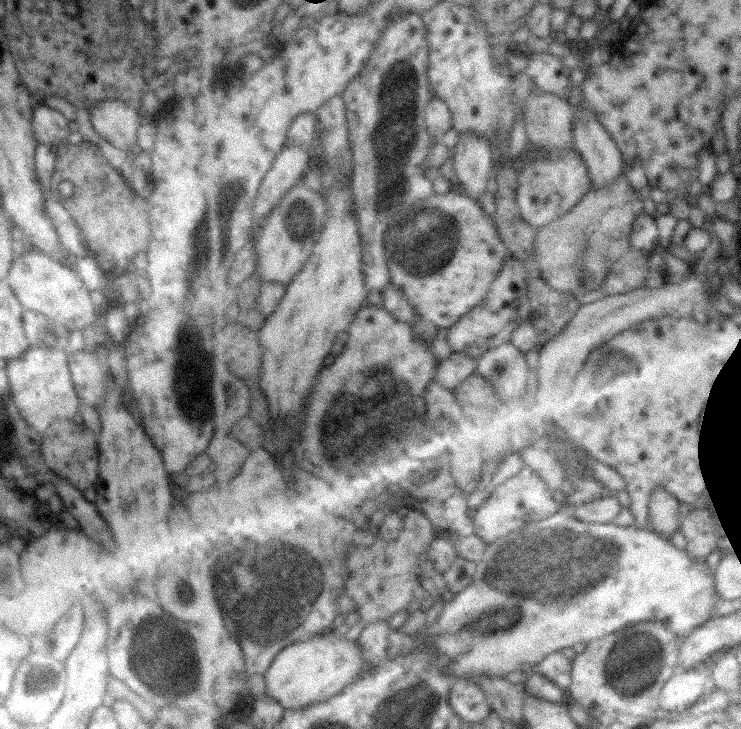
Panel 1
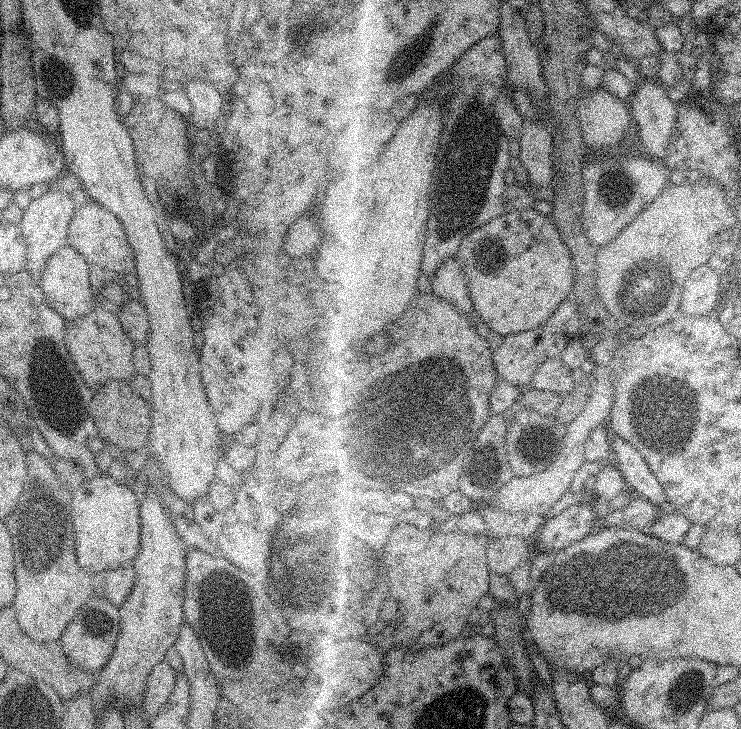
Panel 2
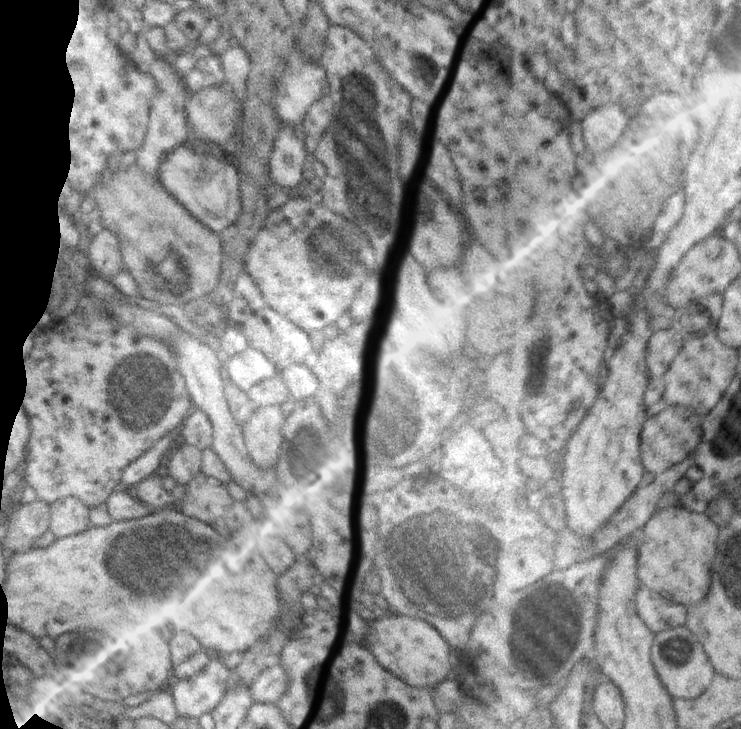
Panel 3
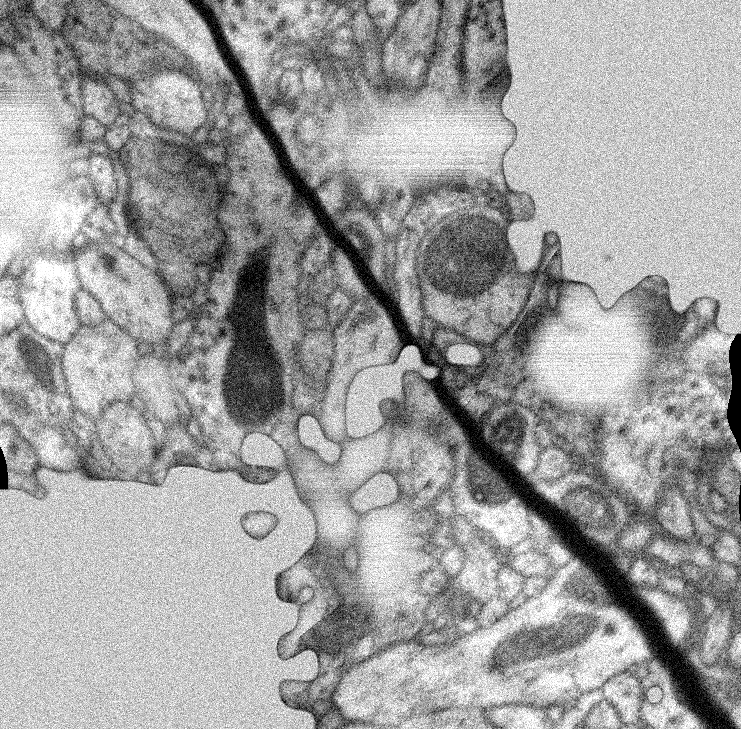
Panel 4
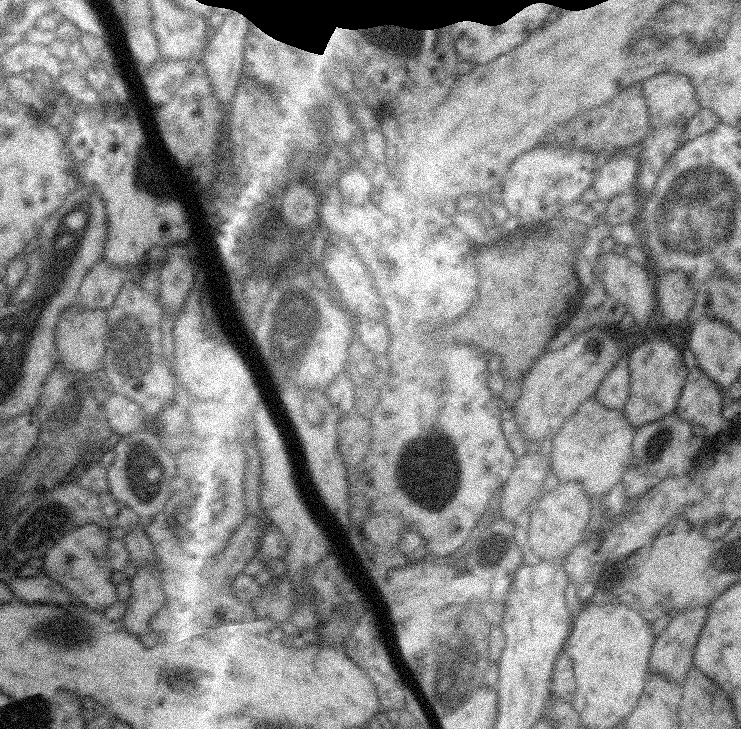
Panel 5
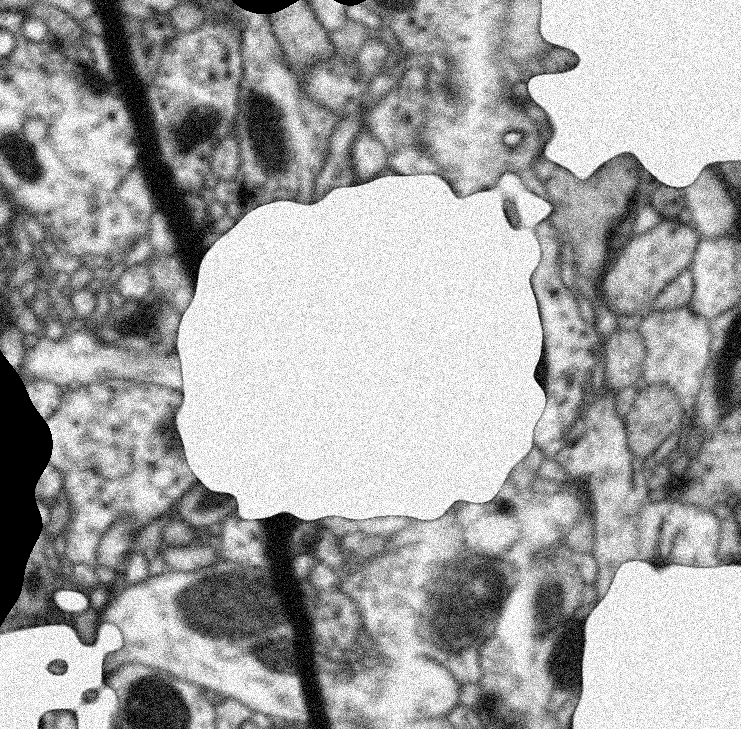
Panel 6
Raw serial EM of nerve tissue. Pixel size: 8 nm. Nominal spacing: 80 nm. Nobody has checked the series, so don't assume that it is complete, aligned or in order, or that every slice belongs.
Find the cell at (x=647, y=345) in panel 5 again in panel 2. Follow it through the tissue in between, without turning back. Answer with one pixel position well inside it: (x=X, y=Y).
(x=62, y=281)

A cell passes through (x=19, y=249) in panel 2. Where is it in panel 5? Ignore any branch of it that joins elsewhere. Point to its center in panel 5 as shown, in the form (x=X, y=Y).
(x=701, y=404)

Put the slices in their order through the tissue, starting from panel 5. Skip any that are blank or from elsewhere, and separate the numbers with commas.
5, 4, 6, 1, 3, 2

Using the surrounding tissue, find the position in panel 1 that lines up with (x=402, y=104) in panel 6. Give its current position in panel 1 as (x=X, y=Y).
(x=272, y=91)

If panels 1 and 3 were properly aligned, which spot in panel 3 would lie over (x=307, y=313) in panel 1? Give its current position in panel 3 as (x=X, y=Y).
(x=405, y=309)

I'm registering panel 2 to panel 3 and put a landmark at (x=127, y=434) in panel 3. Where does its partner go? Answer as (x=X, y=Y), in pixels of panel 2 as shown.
(x=673, y=457)

